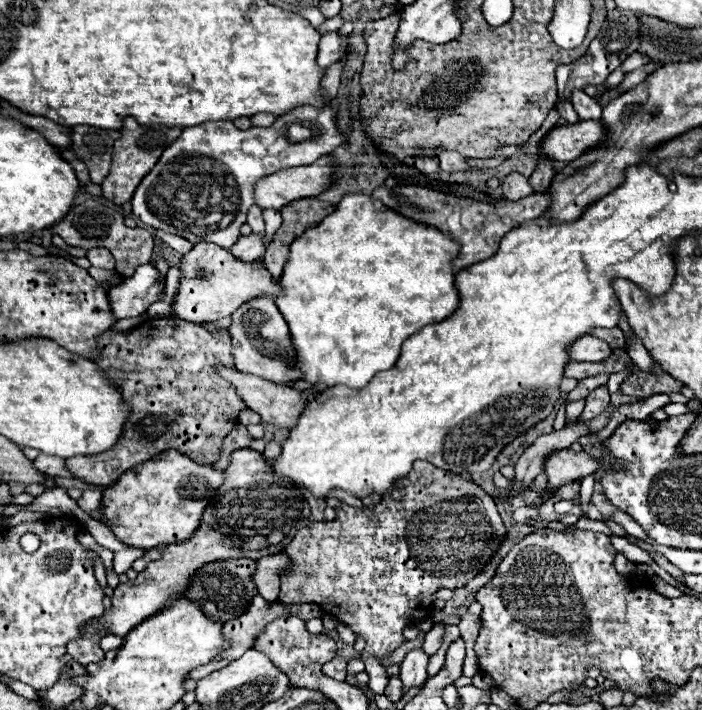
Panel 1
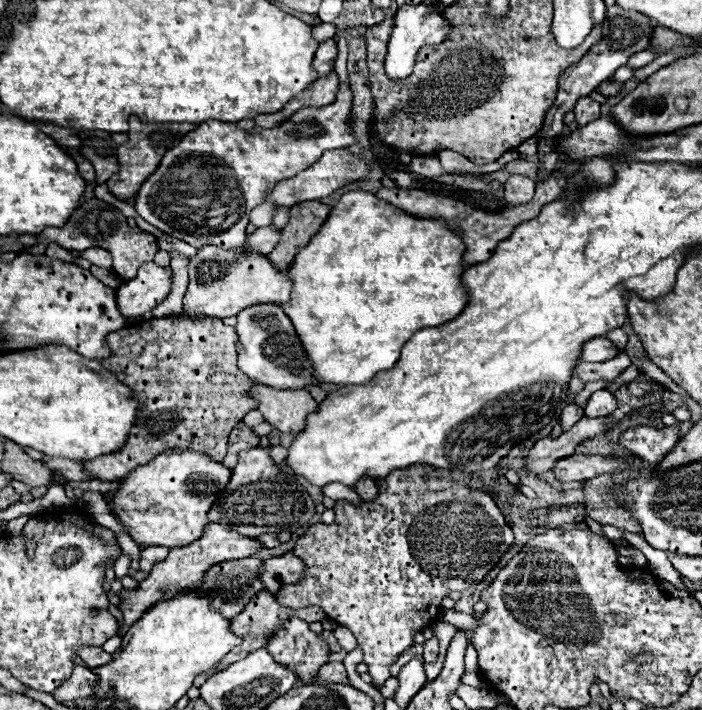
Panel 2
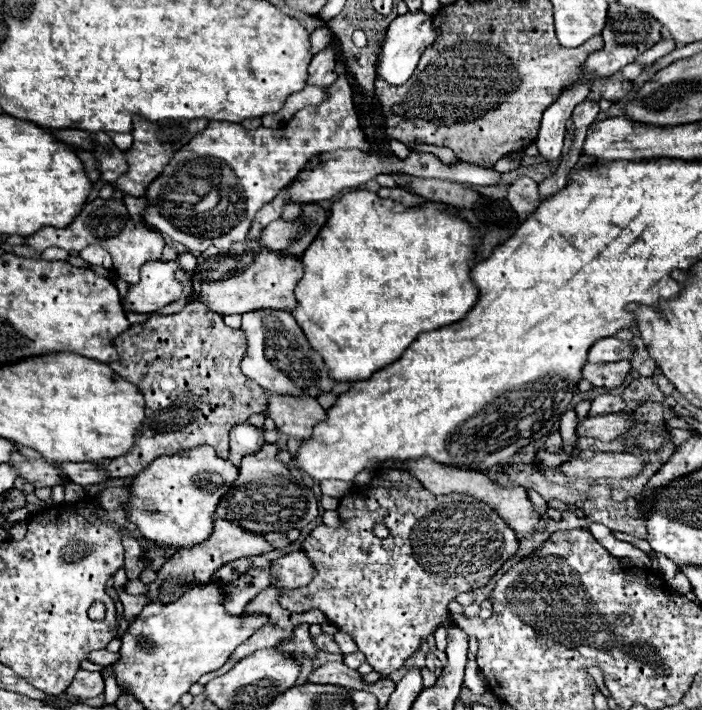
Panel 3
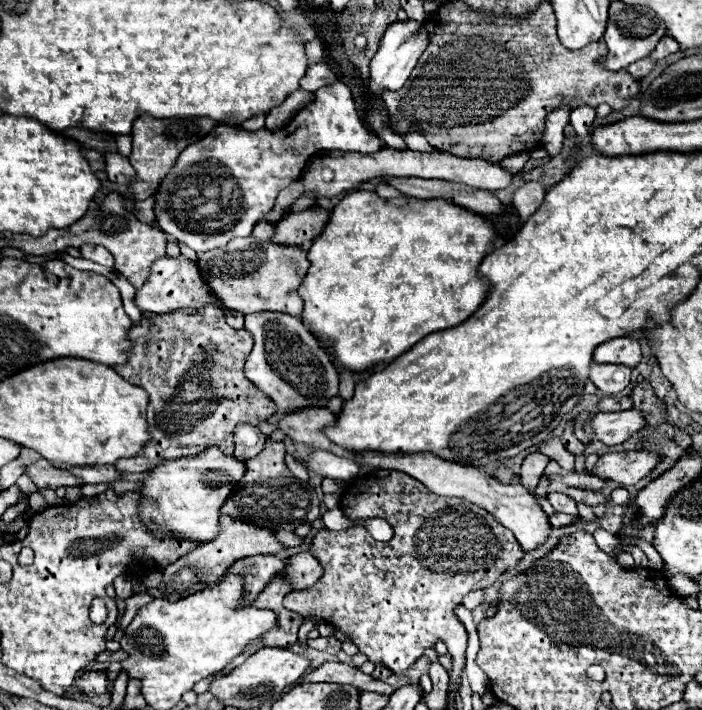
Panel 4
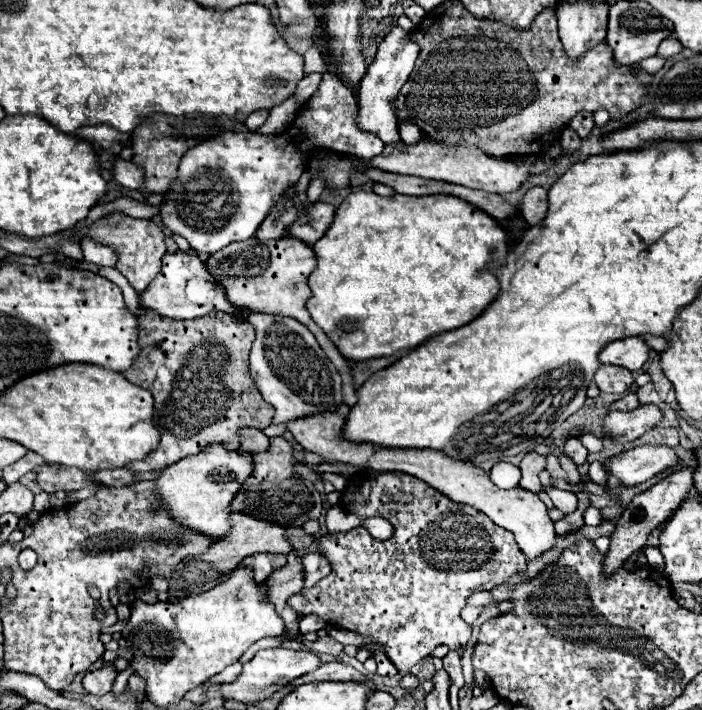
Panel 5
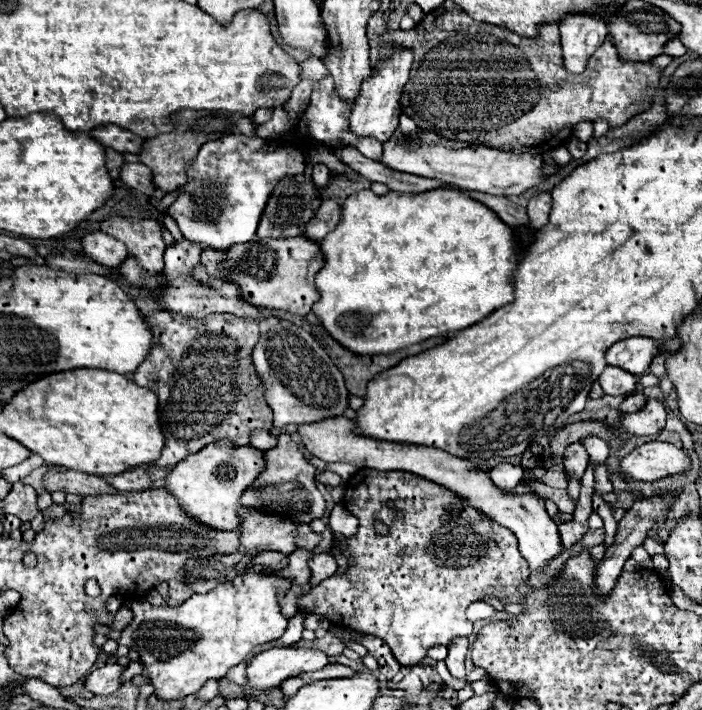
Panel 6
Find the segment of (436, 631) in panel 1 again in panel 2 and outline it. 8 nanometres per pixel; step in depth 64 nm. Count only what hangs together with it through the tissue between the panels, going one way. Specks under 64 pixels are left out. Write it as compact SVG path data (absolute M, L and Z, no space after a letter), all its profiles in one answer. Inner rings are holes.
M436 636L434 638L430 638L428 642L426 642L426 646L424 646L424 662L428 664L428 662L436 662L436 658L438 658L438 640L436 640Z

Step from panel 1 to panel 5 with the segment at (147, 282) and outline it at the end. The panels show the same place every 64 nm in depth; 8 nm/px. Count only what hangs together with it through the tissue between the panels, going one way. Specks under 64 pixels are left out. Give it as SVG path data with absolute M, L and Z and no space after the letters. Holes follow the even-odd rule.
M196 250L188 252L166 252L162 258L162 268L160 274L150 282L150 286L140 292L140 302L144 308L156 310L166 318L176 318L176 320L190 320L190 318L202 318L208 312L228 312L228 314L238 314L238 316L248 316L242 308L236 308L226 292L222 290L220 282L206 270L206 266L200 262Z

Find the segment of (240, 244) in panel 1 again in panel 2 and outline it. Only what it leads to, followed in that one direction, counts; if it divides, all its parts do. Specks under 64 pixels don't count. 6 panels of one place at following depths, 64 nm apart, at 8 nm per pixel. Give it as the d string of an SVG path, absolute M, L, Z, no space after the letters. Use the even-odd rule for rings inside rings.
M272 226L258 228L254 234L248 236L248 242L244 244L244 248L260 254L270 254L272 248L276 248L280 242L280 232L282 232L280 228L272 228Z

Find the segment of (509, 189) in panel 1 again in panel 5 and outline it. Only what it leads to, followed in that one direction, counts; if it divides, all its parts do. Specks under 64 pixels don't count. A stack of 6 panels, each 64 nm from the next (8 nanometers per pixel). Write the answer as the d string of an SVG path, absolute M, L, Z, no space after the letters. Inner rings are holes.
M534 186L526 192L524 196L524 204L522 204L522 216L528 224L536 226L544 220L548 212L548 192L540 186Z

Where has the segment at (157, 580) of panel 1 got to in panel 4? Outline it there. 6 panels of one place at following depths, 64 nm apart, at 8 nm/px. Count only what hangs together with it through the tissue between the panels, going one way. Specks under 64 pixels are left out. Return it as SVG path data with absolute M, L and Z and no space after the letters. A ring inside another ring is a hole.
M222 516L220 520L222 520L220 522L222 532L214 540L196 548L196 552L190 552L188 556L182 556L180 560L176 560L176 564L170 564L162 572L164 574L164 590L160 588L160 592L164 594L166 600L182 600L188 594L194 594L198 590L214 586L216 582L222 580L228 566L232 566L236 560L240 560L240 556L256 556L260 552L272 554L272 552L282 552L284 550L284 546L276 538L274 530L260 528L260 526L230 518L230 516Z

